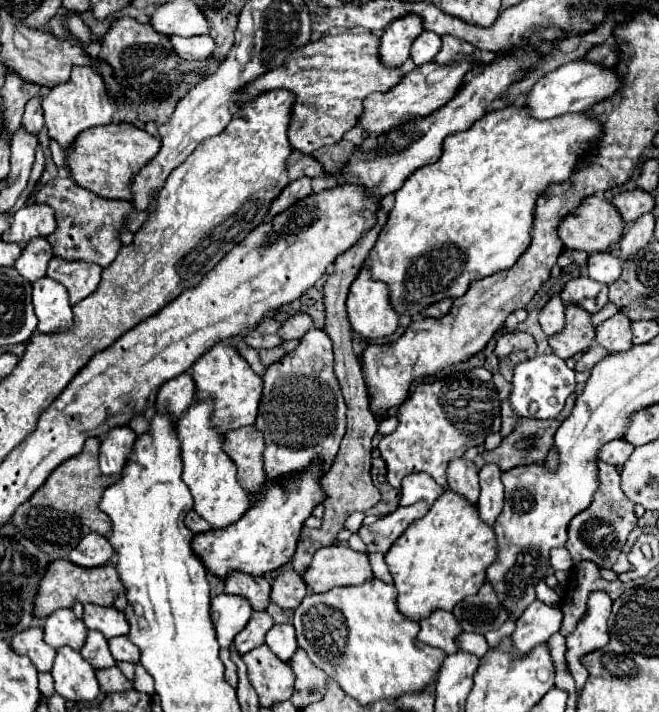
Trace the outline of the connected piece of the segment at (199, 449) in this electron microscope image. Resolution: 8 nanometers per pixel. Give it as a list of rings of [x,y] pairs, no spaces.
[[[210,399],[194,401],[188,411],[176,421],[176,435],[180,441],[180,457],[184,463],[182,479],[184,483],[188,483],[188,489],[194,497],[194,511],[200,513],[200,517],[204,517],[210,525],[220,529],[234,523],[250,507],[250,495],[240,487],[236,479],[236,465],[222,449],[224,433],[214,427],[212,413],[214,403]]]

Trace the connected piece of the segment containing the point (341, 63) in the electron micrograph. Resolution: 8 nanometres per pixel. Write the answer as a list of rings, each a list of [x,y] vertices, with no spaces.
[[[326,33],[320,41],[296,49],[280,69],[272,69],[244,89],[238,103],[246,103],[272,87],[284,87],[296,95],[292,109],[292,127],[288,137],[292,147],[302,153],[312,153],[324,145],[334,145],[352,129],[362,113],[364,99],[374,91],[388,91],[404,77],[400,67],[386,67],[380,59],[380,39],[366,33]]]

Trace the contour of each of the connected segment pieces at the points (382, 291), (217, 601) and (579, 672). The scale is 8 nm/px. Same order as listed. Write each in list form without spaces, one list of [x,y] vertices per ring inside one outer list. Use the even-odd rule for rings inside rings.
[[[368,265],[360,269],[358,277],[350,285],[346,307],[352,329],[364,339],[392,335],[398,327],[398,313],[388,297],[388,285],[374,281]]]
[[[222,593],[212,599],[212,621],[216,629],[218,643],[222,647],[230,647],[232,639],[246,627],[250,615],[254,613],[250,601],[240,595],[230,595]]]
[[[604,591],[592,593],[588,599],[588,611],[580,619],[576,631],[566,637],[566,663],[576,681],[576,693],[580,695],[588,677],[586,667],[582,665],[582,657],[602,649],[610,643],[608,633],[608,617],[612,611],[612,599]]]

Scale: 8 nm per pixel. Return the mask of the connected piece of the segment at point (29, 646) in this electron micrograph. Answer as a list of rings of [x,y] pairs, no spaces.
[[[28,627],[12,639],[12,649],[20,655],[30,657],[38,671],[50,671],[56,651],[44,643],[44,631],[40,627]]]

